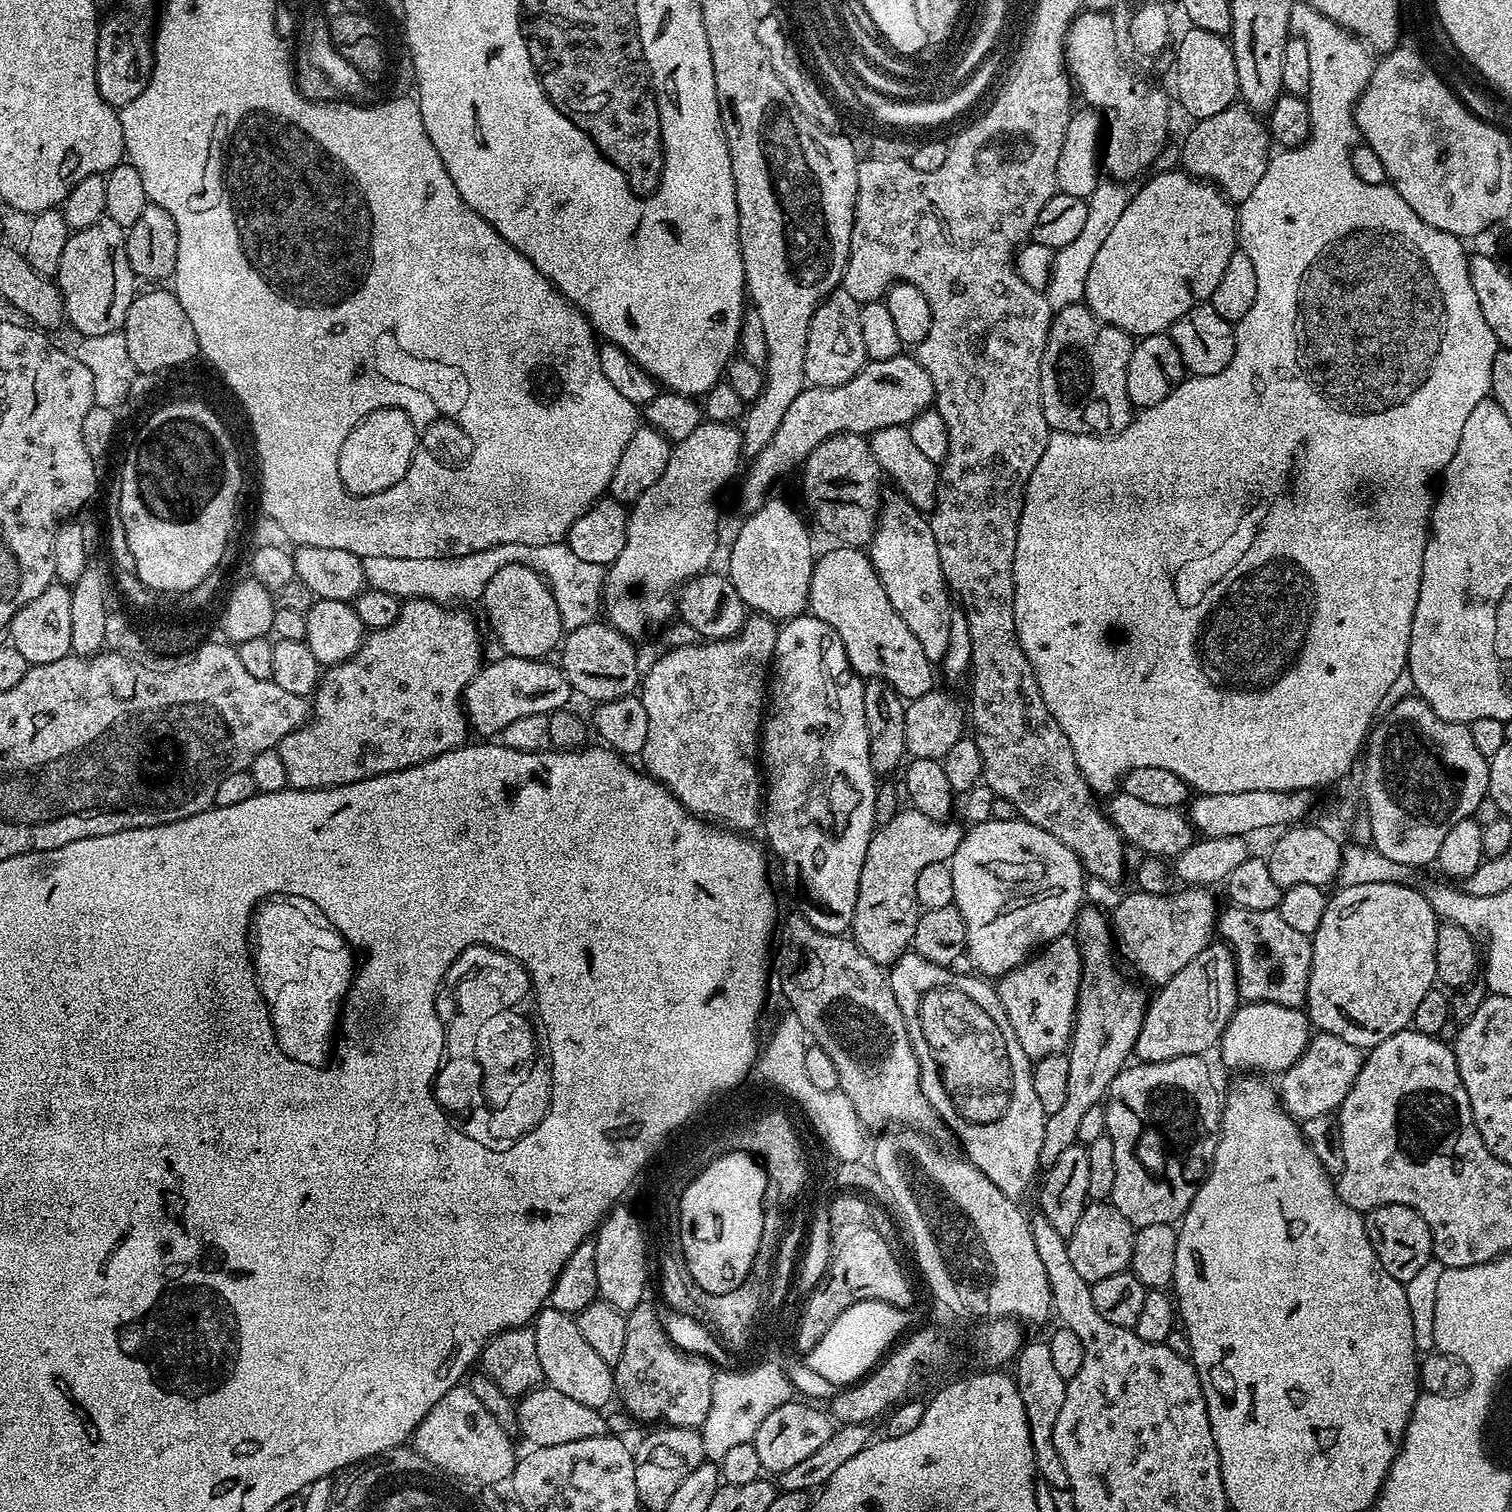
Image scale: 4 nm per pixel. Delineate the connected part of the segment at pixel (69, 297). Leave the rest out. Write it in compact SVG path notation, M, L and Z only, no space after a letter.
M105 218L75 229L68 237L66 250L62 250L54 283L64 299L67 323L72 323L81 337L120 332L132 299L138 295L138 277L130 270L130 258L126 258L125 235L118 222Z

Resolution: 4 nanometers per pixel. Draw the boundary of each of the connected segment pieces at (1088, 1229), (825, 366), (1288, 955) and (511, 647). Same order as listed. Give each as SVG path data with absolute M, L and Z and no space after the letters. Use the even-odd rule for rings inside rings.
M1092 1202L1087 1205L1074 1226L1074 1234L1067 1237L1070 1250L1070 1263L1079 1276L1086 1278L1088 1284L1096 1284L1110 1274L1129 1271L1132 1263L1132 1238L1134 1229L1131 1222L1111 1202Z
M837 290L814 310L810 330L806 334L804 379L817 388L833 388L850 382L864 369L868 360L866 345L862 343L861 304L850 294Z
M1228 906L1228 909L1221 911L1218 916L1218 936L1221 941L1227 943L1231 948L1233 956L1236 957L1236 988L1240 992L1240 1000L1253 1004L1254 1002L1274 1002L1278 1006L1290 1006L1291 1008L1303 1009L1308 1003L1308 983L1310 982L1310 966L1312 965L1312 942L1299 930L1293 930L1291 926L1280 916L1279 911L1270 910L1246 910Z
M508 565L494 574L489 584L485 588L482 597L484 612L488 615L488 624L492 627L495 639L503 648L503 651L510 656L518 658L530 658L539 660L547 657L548 651L555 649L562 640L562 627L559 618L557 603L554 600L554 594L548 587L547 581L543 579L534 569L527 568L524 565Z

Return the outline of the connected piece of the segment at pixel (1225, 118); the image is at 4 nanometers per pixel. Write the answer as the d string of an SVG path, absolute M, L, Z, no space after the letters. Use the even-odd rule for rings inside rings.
M1237 102L1211 118L1195 121L1191 126L1193 128L1184 136L1184 145L1178 148L1183 171L1198 180L1215 184L1233 202L1250 198L1262 174L1266 174L1268 161L1274 152L1274 141L1267 123L1247 104Z

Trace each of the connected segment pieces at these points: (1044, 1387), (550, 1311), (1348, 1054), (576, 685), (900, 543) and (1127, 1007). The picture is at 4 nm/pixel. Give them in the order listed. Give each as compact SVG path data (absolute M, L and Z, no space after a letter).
M1043 1339L1033 1344L1032 1341L1025 1343L1016 1356L1014 1367L1018 1394L1022 1394L1022 1406L1026 1406L1026 1422L1030 1426L1030 1442L1039 1479L1045 1480L1053 1490L1067 1489L1066 1466L1062 1466L1062 1458L1058 1458L1058 1450L1054 1446L1054 1422L1058 1422L1058 1414L1062 1411L1068 1381L1058 1374L1050 1355L1050 1346Z
M545 1306L536 1314L534 1321L538 1342L538 1362L542 1362L542 1374L547 1387L559 1390L590 1406L601 1410L614 1400L616 1381L613 1365L602 1362L602 1357L586 1342L586 1337L578 1331L575 1316L568 1316L562 1310Z
M1317 1031L1309 1039L1306 1050L1279 1077L1278 1099L1284 1111L1297 1122L1310 1118L1327 1116L1335 1113L1340 1104L1350 1094L1350 1086L1354 1086L1354 1078L1364 1065L1365 1053L1350 1042L1342 1042L1338 1034Z
M597 618L586 626L569 631L559 645L559 667L570 682L577 697L585 696L593 705L614 702L614 698L633 695L642 683L642 673L636 661L637 645L617 628Z
M892 494L889 500L887 497L883 501L876 533L866 551L886 590L886 598L890 598L890 606L898 610L898 618L910 626L910 634L918 638L928 660L943 661L946 645L950 642L950 614L954 604L948 585L944 583L942 562L938 558L929 517L904 496Z
M1081 907L1080 915L1076 917L1074 935L1080 946L1080 959L1084 969L1080 974L1080 993L1076 999L1076 1015L1072 1026L1072 1038L1070 1047L1066 1052L1066 1086L1064 1087L1064 1101L1062 1110L1058 1110L1053 1116L1047 1117L1044 1122L1042 1134L1042 1150L1040 1154L1040 1167L1046 1170L1058 1162L1058 1154L1066 1150L1072 1144L1077 1143L1076 1135L1078 1126L1090 1106L1100 1104L1107 1097L1108 1087L1114 1082L1114 1078L1129 1063L1130 1057L1135 1053L1138 1042L1138 1030L1142 1030L1144 1011L1148 1009L1149 997L1144 996L1140 988L1136 988L1135 979L1127 980L1118 969L1112 965L1112 952L1114 956L1114 936L1110 931L1110 920L1096 908Z

